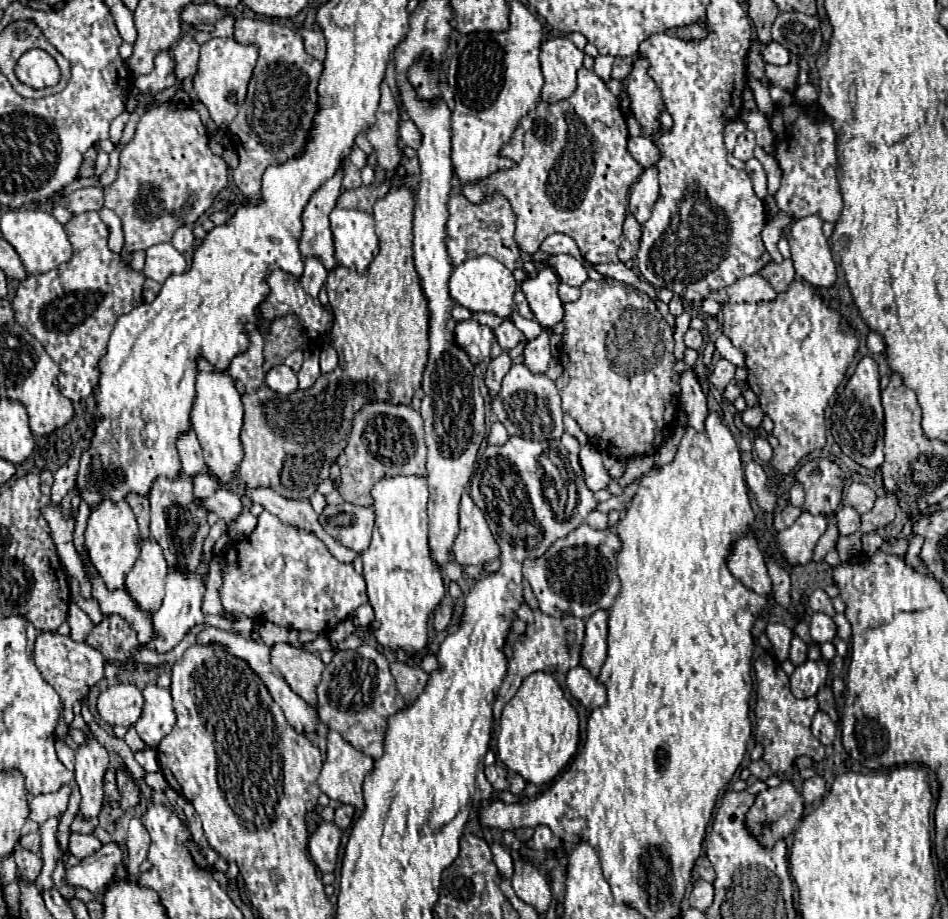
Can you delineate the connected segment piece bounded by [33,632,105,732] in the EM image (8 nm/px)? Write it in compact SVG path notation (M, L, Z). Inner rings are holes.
M43 632L37 636L37 642L35 642L35 650L33 650L33 660L35 660L35 666L39 668L41 676L45 678L45 682L49 682L59 698L61 698L61 704L63 704L63 722L67 726L67 732L71 730L71 722L73 722L73 702L81 700L85 694L89 694L89 690L103 678L103 656L87 646L87 644L79 644L79 642L73 642L69 636L61 636L57 632Z

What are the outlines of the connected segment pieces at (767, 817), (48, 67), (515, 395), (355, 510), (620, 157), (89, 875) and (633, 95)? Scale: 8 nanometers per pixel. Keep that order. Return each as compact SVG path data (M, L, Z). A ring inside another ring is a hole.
M781 782L777 788L767 788L755 796L755 802L747 812L747 830L759 844L773 848L795 830L801 816L801 794L791 782Z
M29 50L25 52L15 66L17 78L31 88L55 86L61 78L57 62L45 50Z
M513 364L511 370L503 378L501 392L491 402L493 412L497 414L499 422L507 428L509 436L523 436L527 440L559 440L563 436L563 412L561 412L561 398L559 390L553 380L549 380L545 374L533 374L525 364Z
M345 502L339 506L327 506L319 520L331 536L341 540L343 546L355 550L357 554L369 548L375 524L373 508L361 508Z
M581 68L573 96L557 104L541 100L517 126L511 142L503 148L503 156L513 158L517 168L501 170L479 184L467 186L459 186L455 176L453 190L461 190L471 204L481 204L491 194L505 196L515 212L515 242L529 254L539 250L547 236L563 232L577 242L587 262L617 264L629 188L643 172L627 152L627 138L619 98L613 98L593 70Z
M109 842L103 844L99 852L95 852L89 858L83 858L79 866L73 866L67 870L67 882L77 888L87 888L89 892L97 894L115 872L119 872L119 864L123 864L127 852L123 842Z
M639 58L627 76L627 96L631 100L631 112L637 118L637 122L649 132L659 130L659 114L665 110L665 104L661 100L657 84L647 74L649 62L645 58Z

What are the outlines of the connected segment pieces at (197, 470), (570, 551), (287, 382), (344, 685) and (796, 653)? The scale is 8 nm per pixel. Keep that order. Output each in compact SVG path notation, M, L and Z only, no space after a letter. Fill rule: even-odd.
M189 430L187 434L183 434L177 440L177 448L179 448L179 454L181 454L183 474L191 476L191 478L201 474L201 470L205 468L205 462L203 462L203 452L201 452L201 446L199 446L193 430Z
M581 524L563 540L555 540L543 556L525 560L523 578L529 580L541 612L557 618L587 618L599 608L609 610L621 588L617 576L619 548L621 540L611 530L593 530L589 524Z
M279 364L267 372L265 384L279 394L291 394L297 390L297 374L289 366Z
M361 644L355 650L337 650L333 660L325 666L321 682L317 684L317 706L319 720L329 730L339 732L353 748L377 760L383 754L387 720L403 710L405 702L395 688L387 658L377 648Z
M793 636L793 640L791 640L789 660L791 660L793 666L799 666L799 664L807 662L807 644L799 636Z

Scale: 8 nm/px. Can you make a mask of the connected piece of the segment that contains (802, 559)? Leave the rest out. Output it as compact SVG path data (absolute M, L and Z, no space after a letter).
M803 512L801 518L783 532L779 532L779 548L789 564L807 564L813 558L813 550L821 534L827 530L825 516L813 516Z

